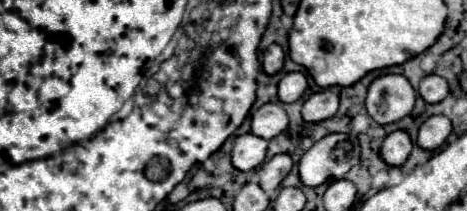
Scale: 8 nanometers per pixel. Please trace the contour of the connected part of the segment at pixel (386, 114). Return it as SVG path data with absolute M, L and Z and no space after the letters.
M385 74L371 82L365 108L377 124L391 124L413 110L415 98L417 94L405 76Z

